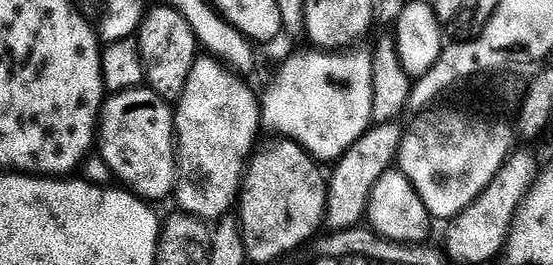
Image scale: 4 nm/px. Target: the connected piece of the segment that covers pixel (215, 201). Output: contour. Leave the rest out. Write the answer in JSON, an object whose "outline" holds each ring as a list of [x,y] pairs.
{"outline":[[[212,55],[198,56],[195,67],[187,81],[181,100],[175,105],[175,141],[179,162],[179,176],[175,186],[175,198],[180,212],[205,223],[217,223],[226,216],[229,208],[234,208],[247,162],[254,152],[257,129],[262,128],[261,107],[258,94],[253,94],[244,85],[242,78]]]}

